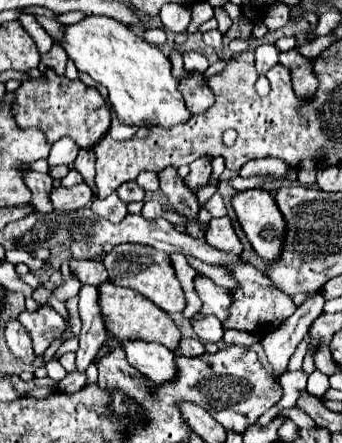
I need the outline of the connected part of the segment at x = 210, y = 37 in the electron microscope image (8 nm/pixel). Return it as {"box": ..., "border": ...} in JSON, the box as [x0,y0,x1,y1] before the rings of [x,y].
{"box":[204,29,222,51],"border":[[[218,29],[204,33],[204,43],[210,45],[214,51],[220,51],[222,49],[222,33]]]}

